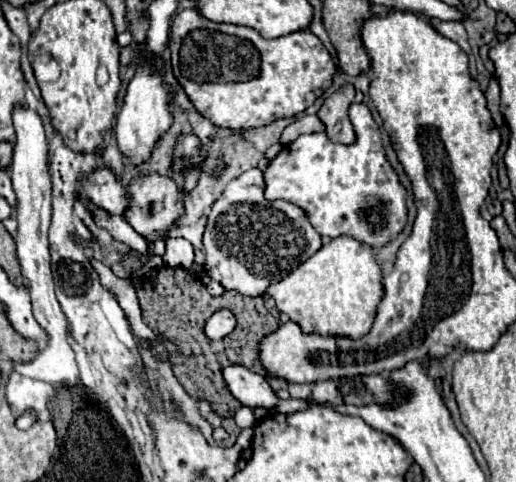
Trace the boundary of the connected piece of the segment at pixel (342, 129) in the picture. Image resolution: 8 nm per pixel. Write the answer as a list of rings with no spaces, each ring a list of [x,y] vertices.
[[[345,84],[341,90],[331,94],[319,110],[319,118],[325,124],[325,132],[331,142],[349,144],[353,142],[353,126],[347,118],[347,108],[355,98],[356,90],[351,84]]]

